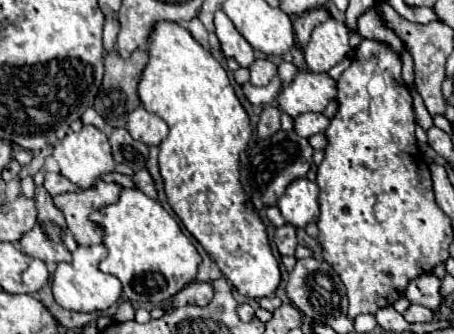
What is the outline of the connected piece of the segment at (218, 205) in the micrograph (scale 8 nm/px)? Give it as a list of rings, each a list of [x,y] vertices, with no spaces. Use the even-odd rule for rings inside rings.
[[[159,23],[151,33],[149,63],[139,81],[139,97],[149,113],[161,117],[169,125],[169,135],[159,145],[159,171],[167,201],[175,215],[201,243],[239,295],[251,299],[273,295],[281,283],[279,261],[273,255],[267,227],[253,205],[249,205],[249,197],[245,197],[245,189],[241,189],[239,181],[239,155],[251,141],[251,119],[229,83],[227,71],[187,29],[177,23]]]

